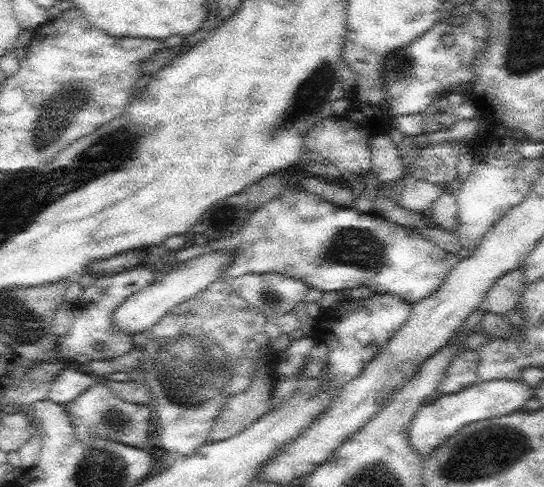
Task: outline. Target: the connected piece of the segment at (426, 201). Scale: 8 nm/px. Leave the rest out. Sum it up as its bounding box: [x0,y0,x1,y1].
[397,170,446,212]

